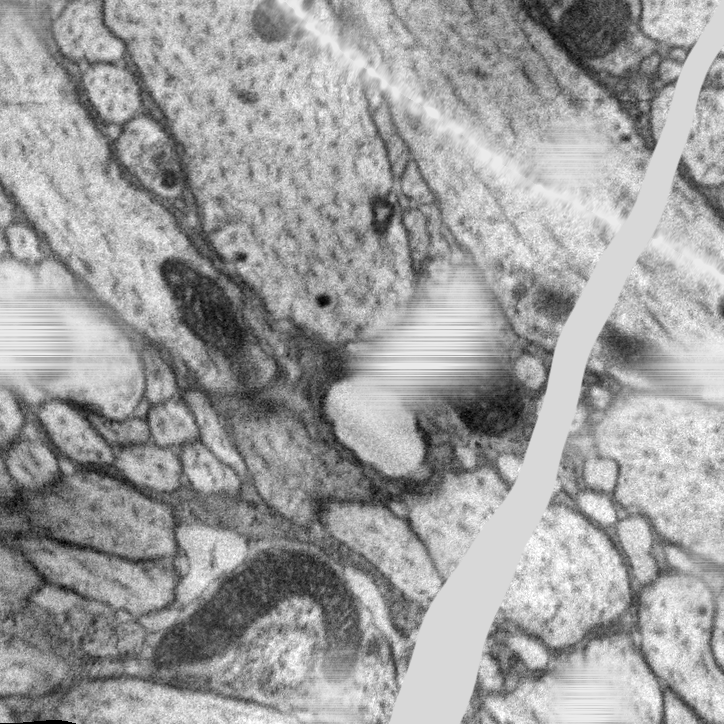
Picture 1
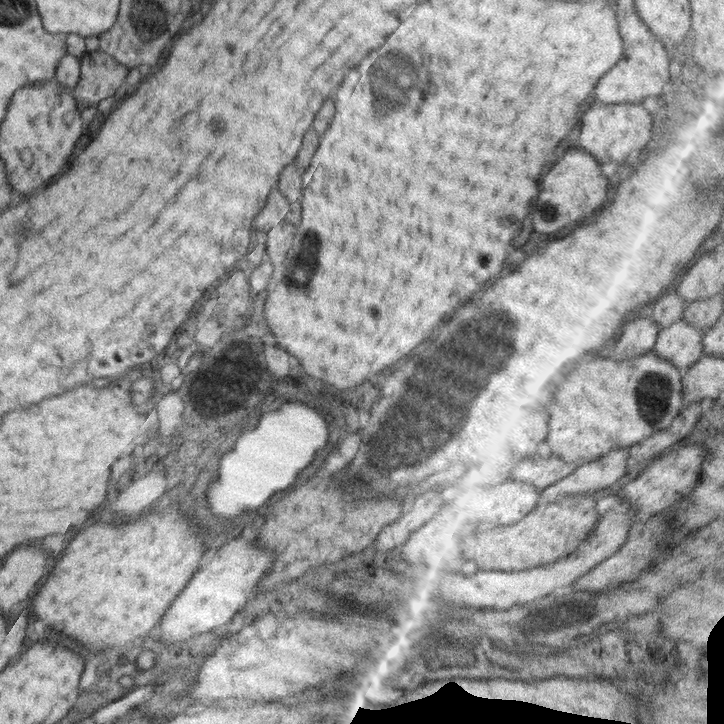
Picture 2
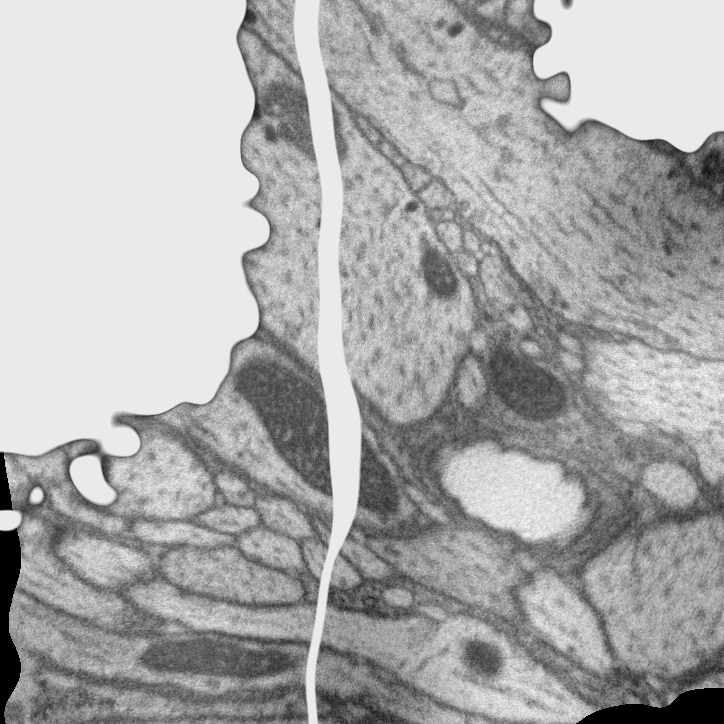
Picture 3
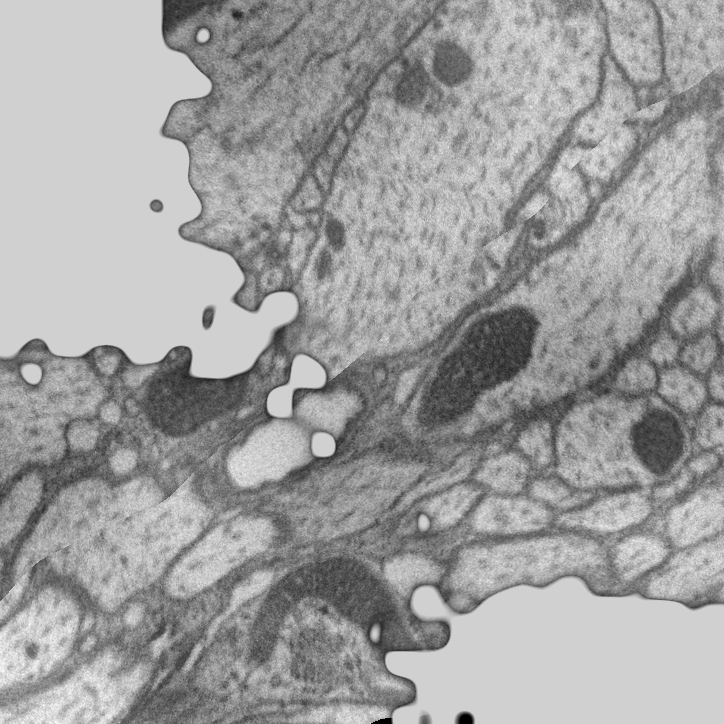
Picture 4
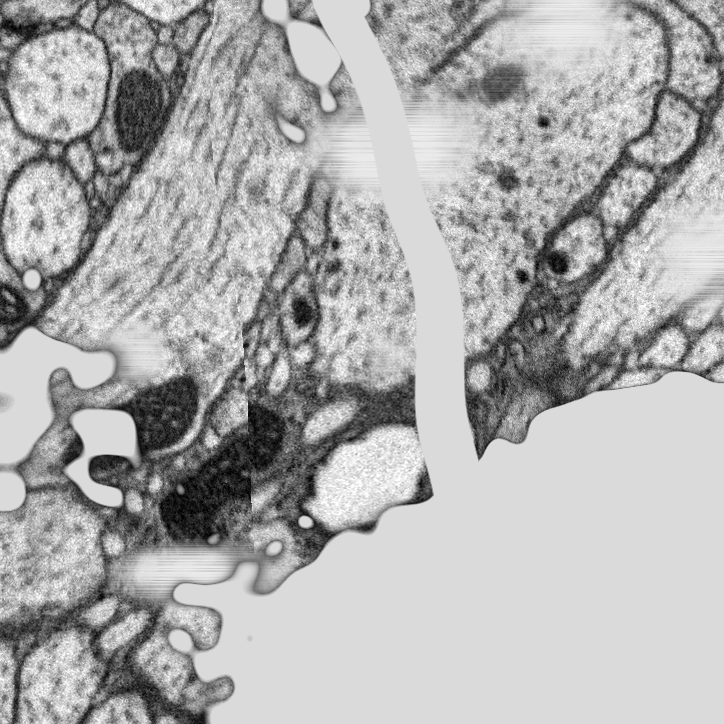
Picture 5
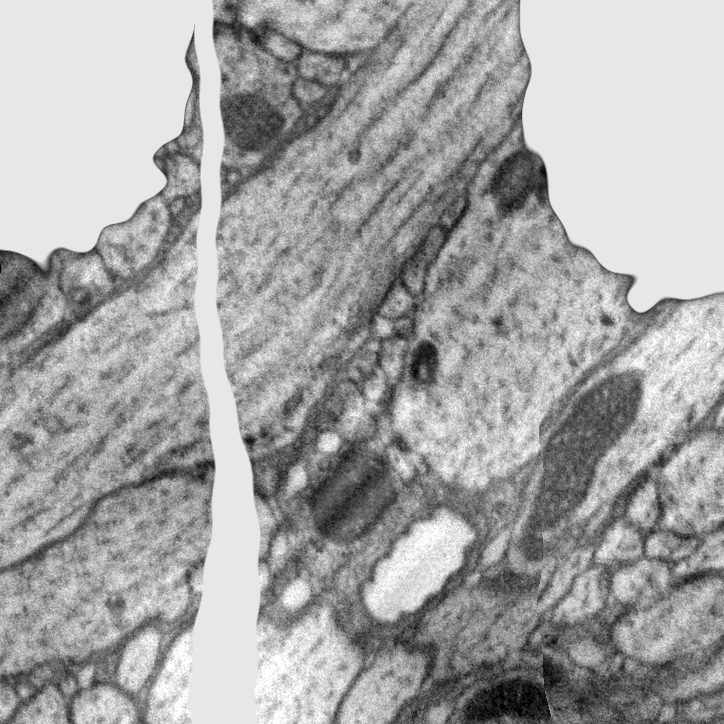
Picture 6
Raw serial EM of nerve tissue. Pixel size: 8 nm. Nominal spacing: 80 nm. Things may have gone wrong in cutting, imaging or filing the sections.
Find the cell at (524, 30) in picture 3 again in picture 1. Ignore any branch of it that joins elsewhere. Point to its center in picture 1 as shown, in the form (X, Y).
(596, 23)

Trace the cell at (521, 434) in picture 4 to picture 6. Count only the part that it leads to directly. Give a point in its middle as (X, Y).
(643, 506)

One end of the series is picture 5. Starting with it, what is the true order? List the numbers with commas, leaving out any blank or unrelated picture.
5, 1, 4, 6, 2, 3

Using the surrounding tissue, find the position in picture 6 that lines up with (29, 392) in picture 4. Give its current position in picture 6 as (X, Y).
(143, 534)

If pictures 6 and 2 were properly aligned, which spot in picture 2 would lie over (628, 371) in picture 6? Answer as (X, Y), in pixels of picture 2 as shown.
(506, 297)

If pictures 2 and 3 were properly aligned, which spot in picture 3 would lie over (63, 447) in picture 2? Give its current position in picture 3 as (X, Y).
(697, 389)

